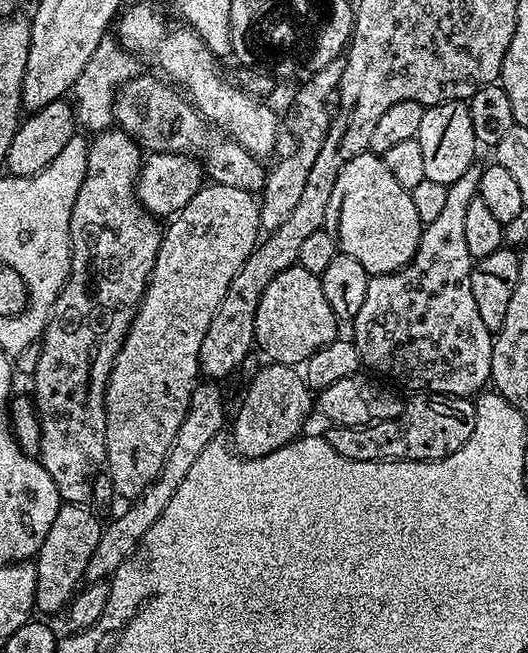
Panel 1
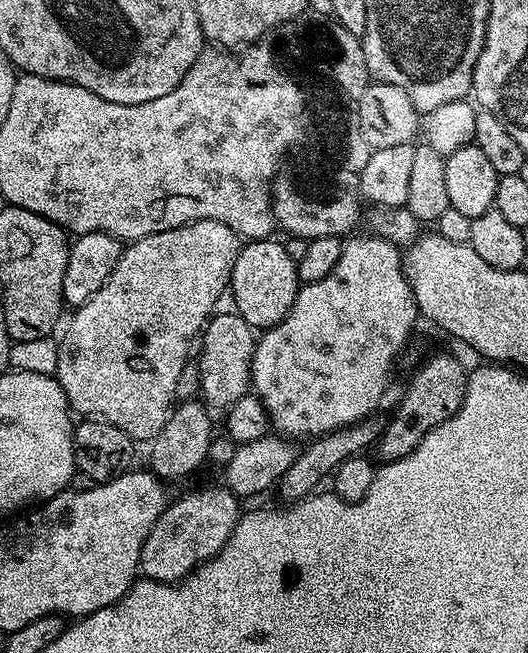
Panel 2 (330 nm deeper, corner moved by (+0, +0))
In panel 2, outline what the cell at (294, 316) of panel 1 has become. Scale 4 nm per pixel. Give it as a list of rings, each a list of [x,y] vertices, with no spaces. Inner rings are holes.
[[[276,238],[266,240],[249,240],[243,245],[234,262],[230,297],[235,315],[241,316],[254,330],[275,328],[286,314],[290,314],[290,306],[294,306],[294,298],[300,293],[302,285],[296,273],[296,261],[286,254],[283,243]]]

